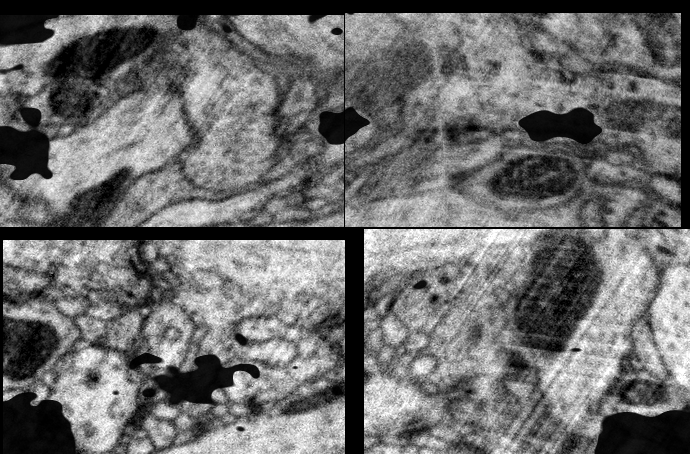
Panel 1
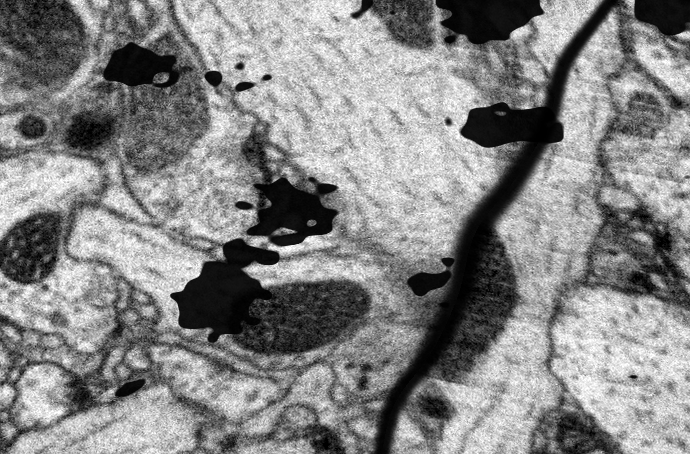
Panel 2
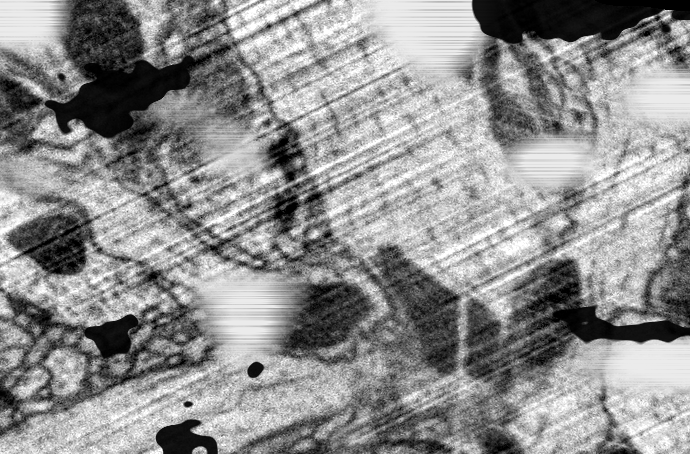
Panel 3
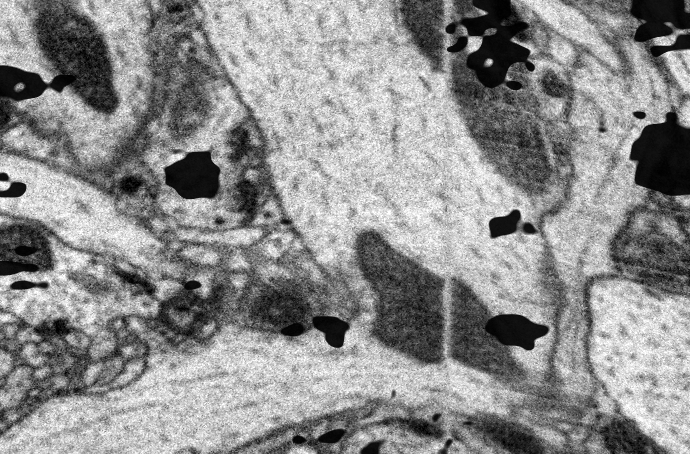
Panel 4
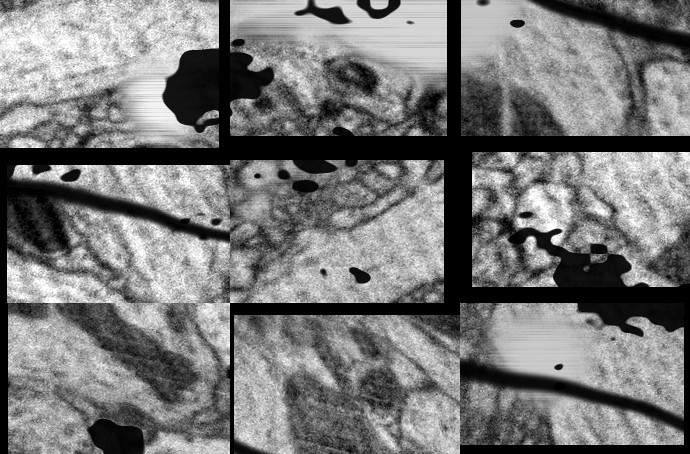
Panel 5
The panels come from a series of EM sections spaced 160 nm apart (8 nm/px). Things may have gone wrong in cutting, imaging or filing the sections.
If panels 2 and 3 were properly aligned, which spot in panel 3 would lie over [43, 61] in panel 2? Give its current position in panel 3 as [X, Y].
[96, 50]

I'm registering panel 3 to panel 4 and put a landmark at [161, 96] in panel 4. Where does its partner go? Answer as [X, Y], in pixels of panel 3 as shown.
[188, 102]

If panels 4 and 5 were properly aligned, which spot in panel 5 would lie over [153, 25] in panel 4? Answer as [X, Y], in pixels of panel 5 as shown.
[215, 171]

